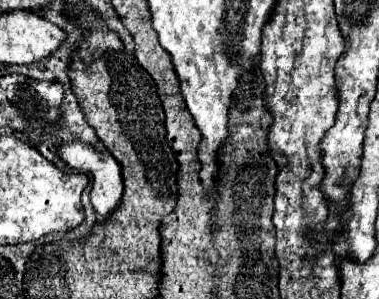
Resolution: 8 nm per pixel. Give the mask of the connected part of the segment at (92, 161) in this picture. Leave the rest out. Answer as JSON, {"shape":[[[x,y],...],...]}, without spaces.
{"shape":[[[80,141],[64,143],[58,149],[58,155],[66,161],[68,167],[78,171],[90,171],[90,201],[100,217],[108,217],[124,197],[120,163],[108,151],[96,151],[94,147]]]}

